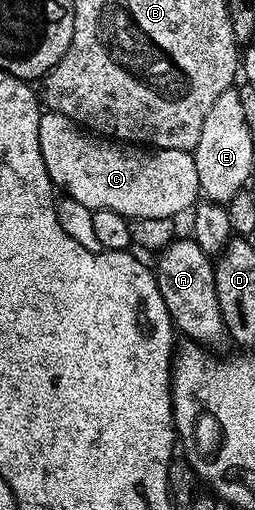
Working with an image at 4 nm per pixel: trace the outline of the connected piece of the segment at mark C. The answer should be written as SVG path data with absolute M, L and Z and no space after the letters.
M42 111L39 118L39 150L43 154L43 166L58 189L66 197L81 202L89 209L115 210L133 219L177 218L180 212L187 213L201 196L199 170L195 170L192 152L178 148L154 148L138 146L132 142L118 142L98 136L58 112Z

